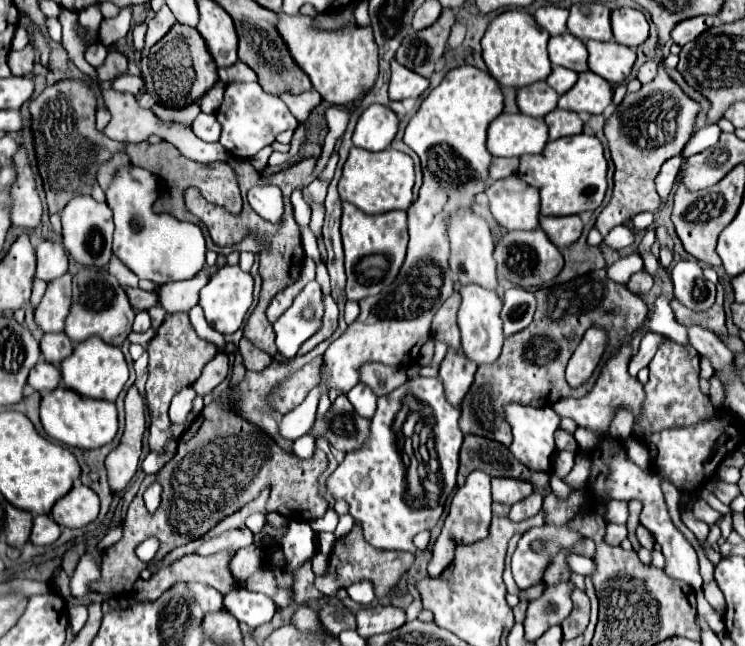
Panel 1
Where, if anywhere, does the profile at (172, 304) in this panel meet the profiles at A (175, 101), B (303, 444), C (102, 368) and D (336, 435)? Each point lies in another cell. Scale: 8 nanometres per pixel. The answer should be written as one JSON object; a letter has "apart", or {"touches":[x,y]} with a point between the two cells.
{"A":"apart","B":"apart","C":"apart","D":"apart"}

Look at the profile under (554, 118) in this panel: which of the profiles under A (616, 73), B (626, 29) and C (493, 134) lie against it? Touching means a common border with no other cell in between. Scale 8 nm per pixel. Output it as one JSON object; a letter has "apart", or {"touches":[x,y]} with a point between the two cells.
{"A":"apart","B":"apart","C":{"touches":[547,129]}}

